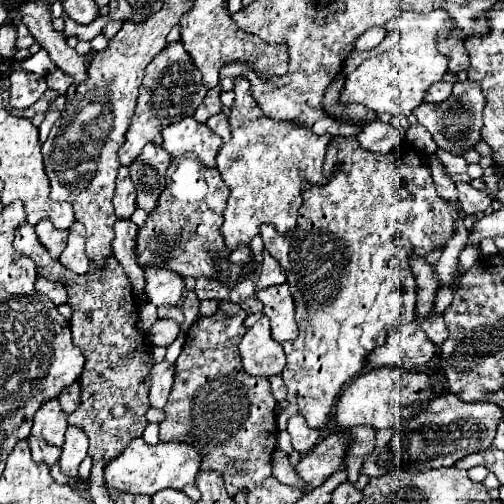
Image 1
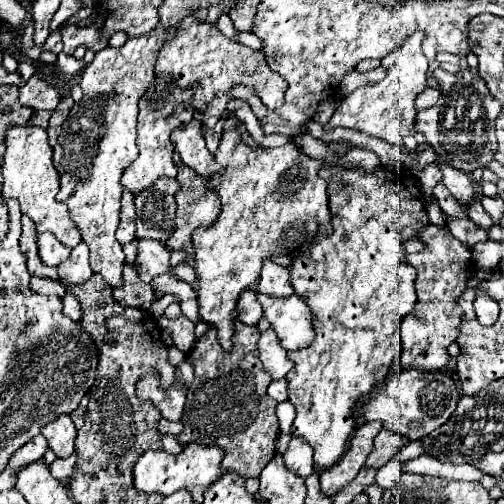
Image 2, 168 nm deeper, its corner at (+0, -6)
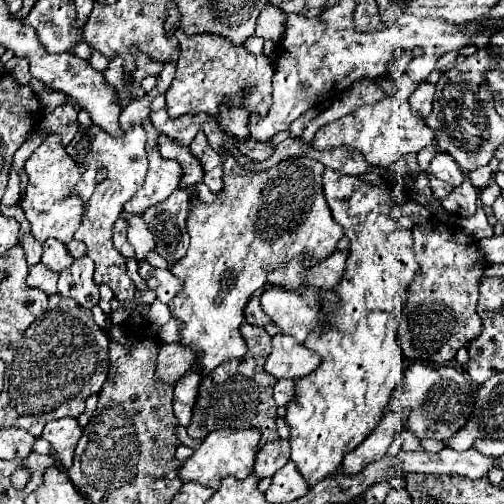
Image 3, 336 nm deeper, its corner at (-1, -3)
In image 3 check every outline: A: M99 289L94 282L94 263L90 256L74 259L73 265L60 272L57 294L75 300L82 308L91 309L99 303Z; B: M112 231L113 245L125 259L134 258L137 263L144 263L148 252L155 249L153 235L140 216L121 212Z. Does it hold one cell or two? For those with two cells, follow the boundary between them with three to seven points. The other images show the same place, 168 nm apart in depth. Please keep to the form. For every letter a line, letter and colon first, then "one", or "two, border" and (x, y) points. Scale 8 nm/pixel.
A: one
B: two, border (120, 217), (127, 224), (126, 239), (133, 249), (134, 257)

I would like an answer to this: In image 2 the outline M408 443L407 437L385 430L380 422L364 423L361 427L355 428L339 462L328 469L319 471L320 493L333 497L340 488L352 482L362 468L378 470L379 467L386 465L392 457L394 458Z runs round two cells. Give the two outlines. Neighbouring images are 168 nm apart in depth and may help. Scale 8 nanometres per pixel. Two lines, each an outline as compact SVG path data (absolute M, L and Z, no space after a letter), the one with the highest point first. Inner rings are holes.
M369 422L353 430L339 462L319 471L322 495L333 497L340 488L352 482L362 468L365 468L365 461L372 451L374 438L381 429L383 427L380 422Z
M384 428L376 434L370 456L365 461L365 468L378 470L394 458L409 443L407 437L387 431Z

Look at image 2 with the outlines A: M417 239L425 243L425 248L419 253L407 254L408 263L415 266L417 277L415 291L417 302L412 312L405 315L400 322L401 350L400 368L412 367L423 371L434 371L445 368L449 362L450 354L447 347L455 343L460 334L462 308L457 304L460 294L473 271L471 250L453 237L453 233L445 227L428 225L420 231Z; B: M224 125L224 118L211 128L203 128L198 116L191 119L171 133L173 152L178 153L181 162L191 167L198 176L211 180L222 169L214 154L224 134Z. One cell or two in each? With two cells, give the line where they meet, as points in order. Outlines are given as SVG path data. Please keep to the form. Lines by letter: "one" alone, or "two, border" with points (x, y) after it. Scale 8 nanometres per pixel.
A: one
B: two, border (203, 128), (202, 134), (207, 148), (213, 154)

